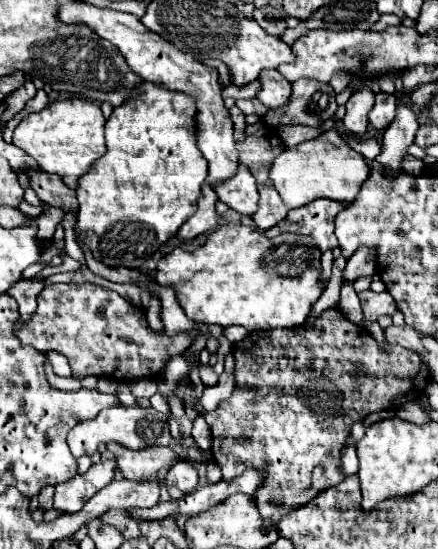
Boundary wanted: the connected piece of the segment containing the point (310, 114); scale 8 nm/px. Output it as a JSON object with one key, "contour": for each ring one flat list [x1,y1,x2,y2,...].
{"contour":[[300,79,292,83,292,101,284,109,270,109,264,117,268,125,310,125,316,127,318,121,334,119,338,109,336,93,330,83,316,79]]}

